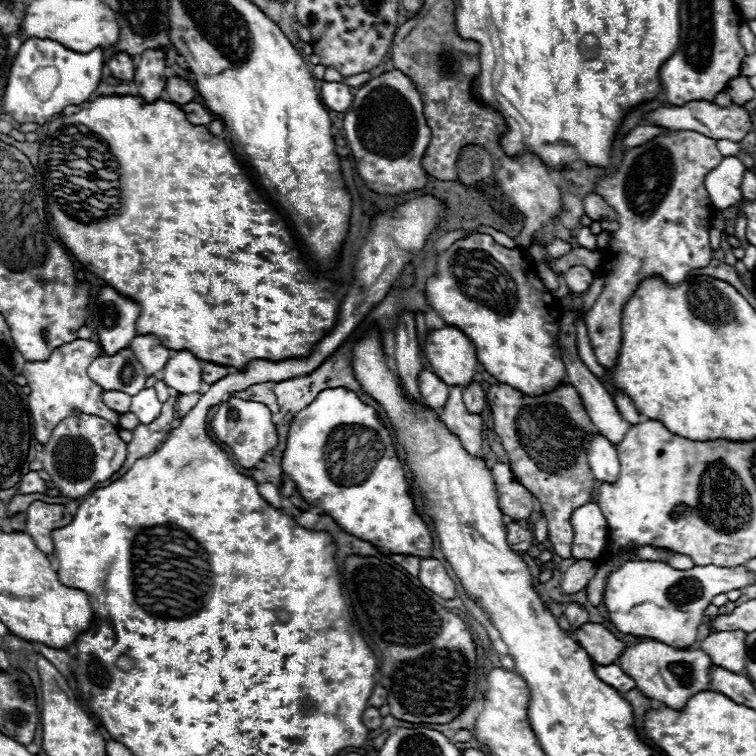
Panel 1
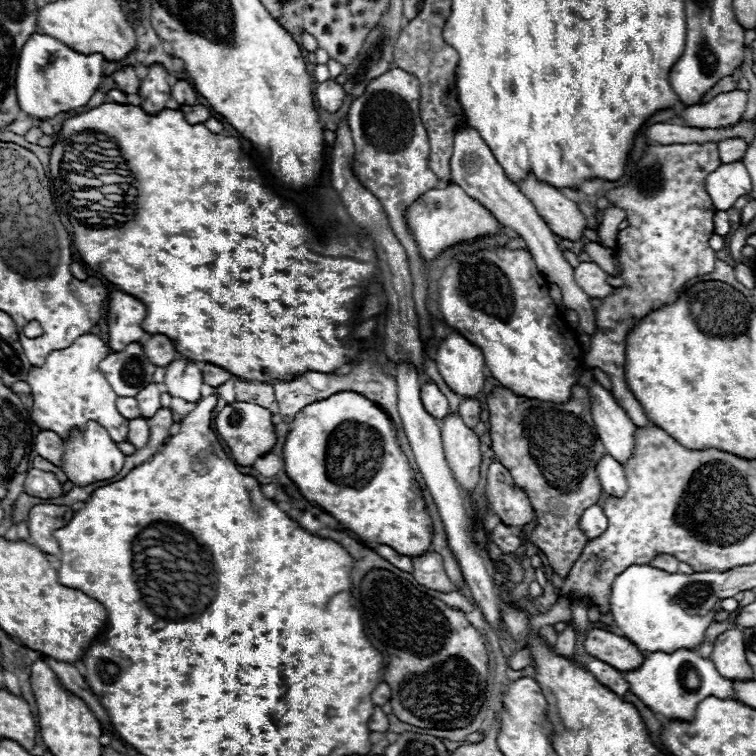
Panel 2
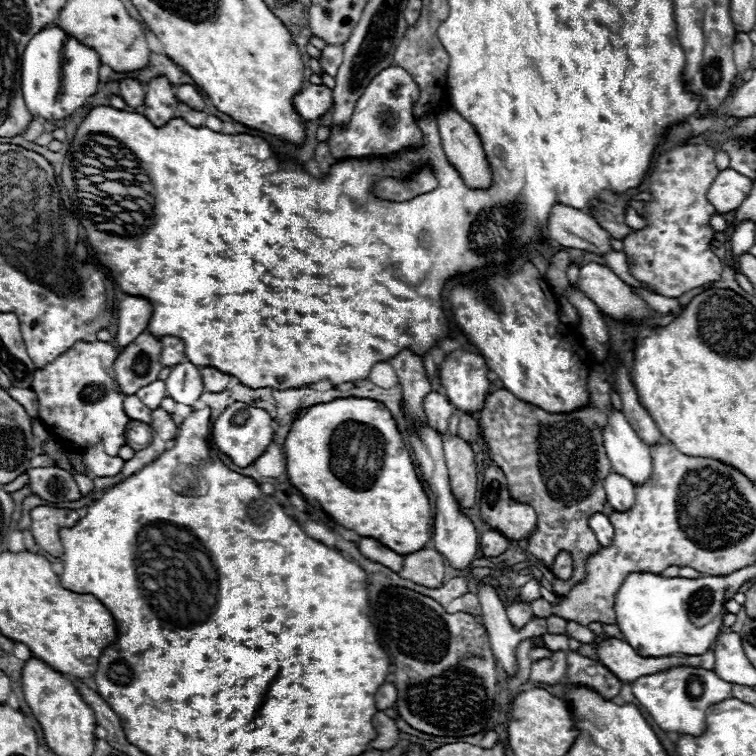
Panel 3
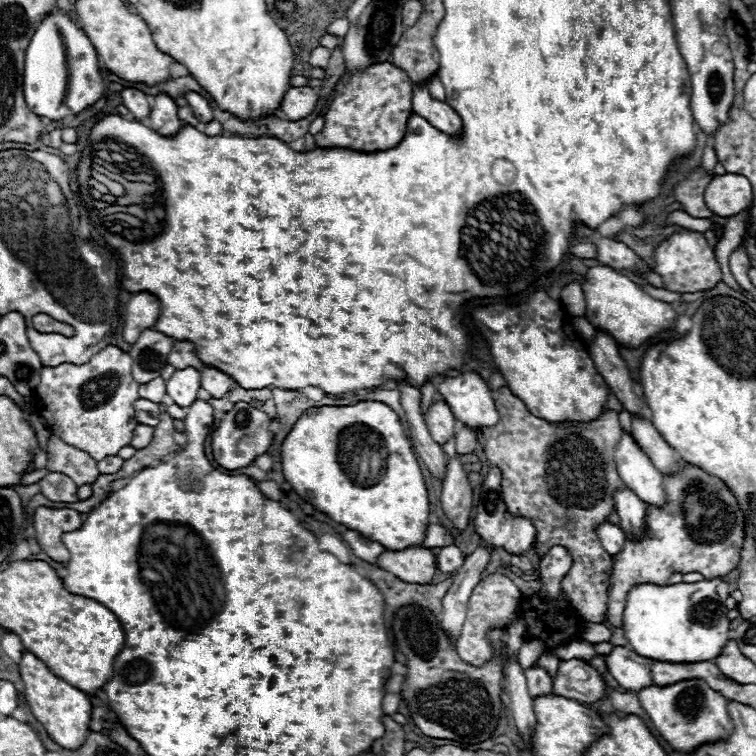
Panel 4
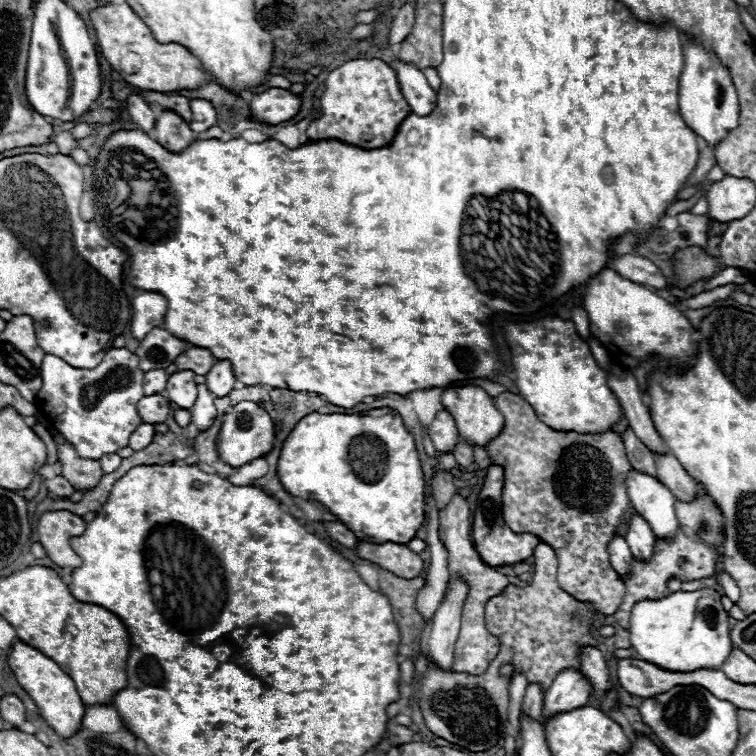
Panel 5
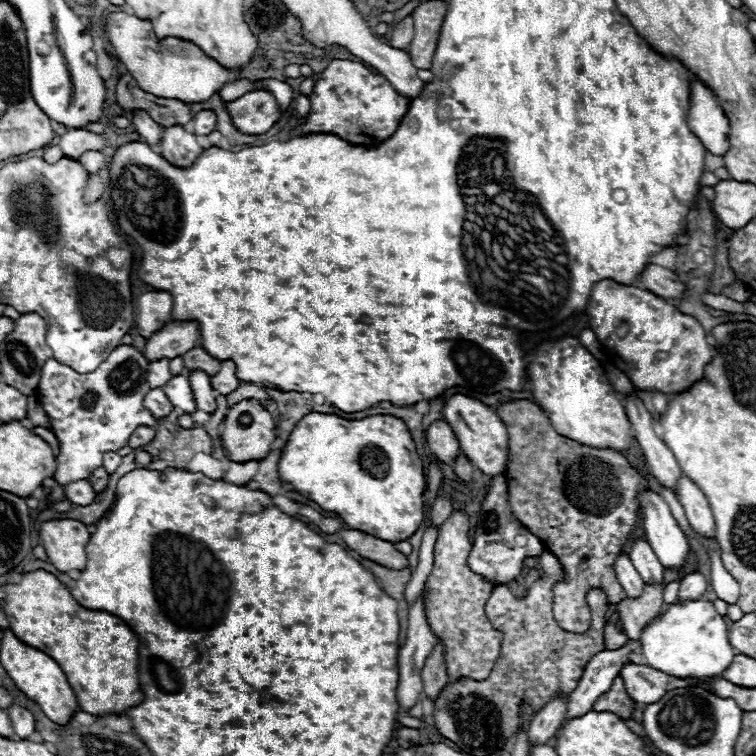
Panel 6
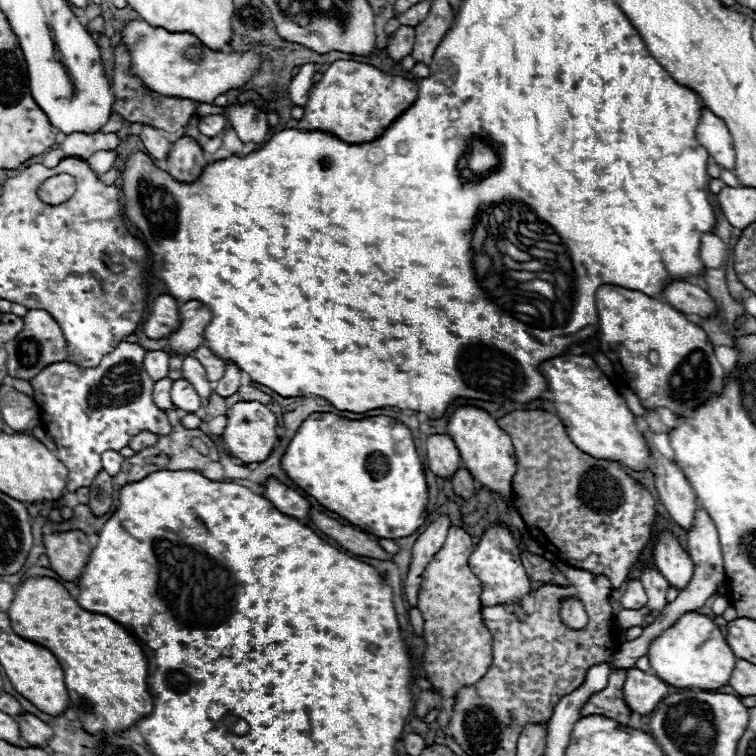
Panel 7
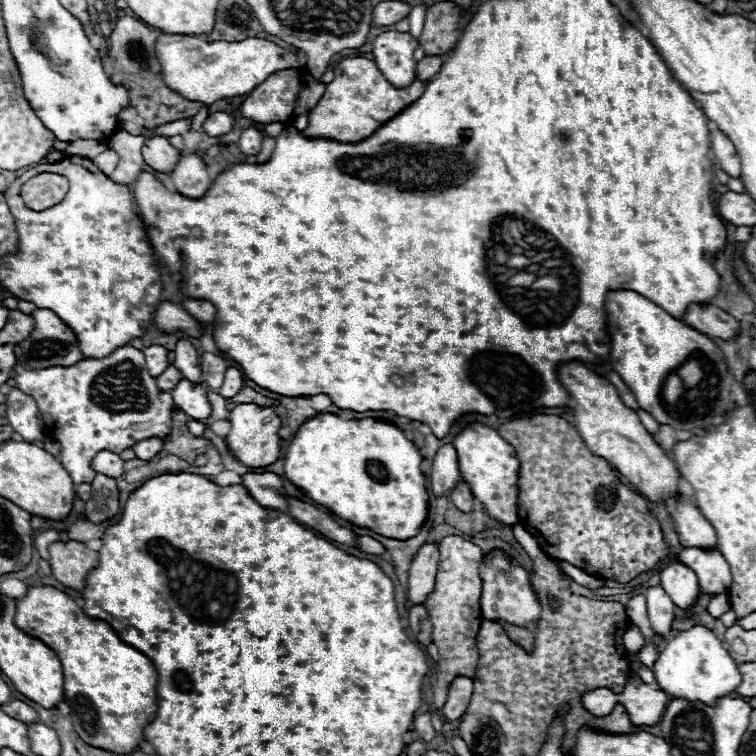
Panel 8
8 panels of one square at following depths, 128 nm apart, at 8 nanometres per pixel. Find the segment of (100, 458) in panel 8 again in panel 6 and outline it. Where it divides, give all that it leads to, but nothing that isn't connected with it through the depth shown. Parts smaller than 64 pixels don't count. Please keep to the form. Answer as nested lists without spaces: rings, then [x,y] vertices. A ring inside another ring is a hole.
[[[106,452],[102,466],[104,466],[104,470],[106,470],[108,474],[112,474],[112,472],[116,472],[116,468],[120,466],[120,460],[122,460],[122,456],[118,456],[118,452]]]

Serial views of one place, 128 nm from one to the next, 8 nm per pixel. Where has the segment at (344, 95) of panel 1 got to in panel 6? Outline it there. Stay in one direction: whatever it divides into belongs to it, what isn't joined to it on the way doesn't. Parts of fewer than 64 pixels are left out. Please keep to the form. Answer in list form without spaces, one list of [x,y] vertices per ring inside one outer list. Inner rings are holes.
[[[264,90],[248,92],[238,100],[226,102],[226,112],[238,132],[248,136],[266,134],[280,120],[274,96]]]

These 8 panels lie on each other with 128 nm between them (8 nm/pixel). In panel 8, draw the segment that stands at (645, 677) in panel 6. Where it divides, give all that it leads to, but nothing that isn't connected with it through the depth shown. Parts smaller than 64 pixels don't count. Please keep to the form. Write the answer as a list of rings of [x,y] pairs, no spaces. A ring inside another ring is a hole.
[[[632,672],[618,702],[624,704],[634,726],[656,726],[662,720],[668,696],[662,690],[644,684],[638,674]]]

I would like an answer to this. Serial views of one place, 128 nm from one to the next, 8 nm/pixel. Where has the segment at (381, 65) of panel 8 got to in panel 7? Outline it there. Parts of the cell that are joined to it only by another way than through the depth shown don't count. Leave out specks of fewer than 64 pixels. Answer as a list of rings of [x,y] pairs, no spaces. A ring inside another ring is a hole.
[[[400,26],[388,40],[386,40],[386,56],[394,62],[400,62],[404,56],[412,54],[416,42],[416,32],[412,26]]]

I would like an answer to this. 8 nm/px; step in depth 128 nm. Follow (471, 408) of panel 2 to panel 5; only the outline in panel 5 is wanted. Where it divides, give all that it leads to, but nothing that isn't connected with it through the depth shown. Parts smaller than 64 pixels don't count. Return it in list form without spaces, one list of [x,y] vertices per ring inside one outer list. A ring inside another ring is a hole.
[[[460,442],[456,448],[454,448],[454,458],[458,462],[460,468],[468,468],[472,462],[474,462],[474,454],[472,454],[472,446],[468,442]]]

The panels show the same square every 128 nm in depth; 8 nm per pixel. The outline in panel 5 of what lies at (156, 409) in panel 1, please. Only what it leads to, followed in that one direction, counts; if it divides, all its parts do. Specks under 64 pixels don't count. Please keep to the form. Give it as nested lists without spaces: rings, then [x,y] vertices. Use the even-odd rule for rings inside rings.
[[[150,370],[144,376],[144,394],[152,394],[152,392],[162,392],[166,388],[166,380],[168,374],[166,370]]]

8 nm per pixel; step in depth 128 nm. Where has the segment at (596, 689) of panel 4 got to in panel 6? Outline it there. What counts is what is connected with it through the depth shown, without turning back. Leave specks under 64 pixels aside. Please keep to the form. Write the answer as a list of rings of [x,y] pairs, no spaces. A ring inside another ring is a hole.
[[[566,696],[552,698],[528,724],[528,744],[548,744],[560,728],[566,712]]]

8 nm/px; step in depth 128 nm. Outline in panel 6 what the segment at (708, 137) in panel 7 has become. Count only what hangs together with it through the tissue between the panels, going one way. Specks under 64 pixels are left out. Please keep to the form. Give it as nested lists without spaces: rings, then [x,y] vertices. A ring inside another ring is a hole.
[[[700,80],[692,82],[692,100],[688,112],[688,128],[700,138],[710,154],[724,156],[730,150],[730,122],[716,102],[714,92]]]

